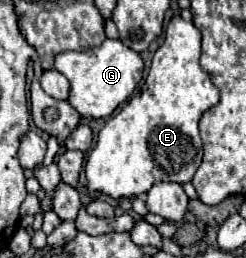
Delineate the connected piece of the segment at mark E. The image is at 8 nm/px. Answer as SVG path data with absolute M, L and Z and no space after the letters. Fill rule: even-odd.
M181 16L171 18L165 28L165 42L155 52L149 76L139 94L129 98L99 132L97 144L85 164L87 188L91 192L103 192L121 200L149 192L153 182L191 182L203 158L197 122L205 110L219 102L219 90L201 68L199 56L201 32ZM157 160L163 160L163 168Z

